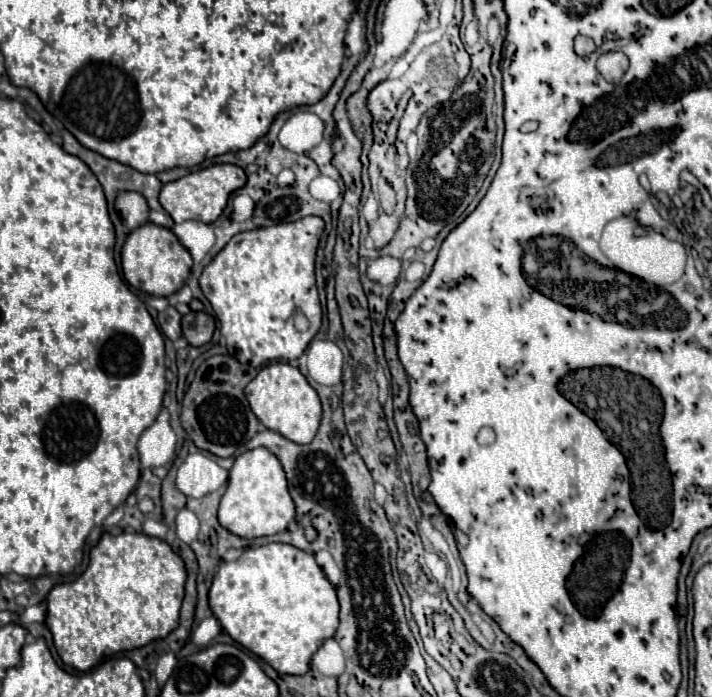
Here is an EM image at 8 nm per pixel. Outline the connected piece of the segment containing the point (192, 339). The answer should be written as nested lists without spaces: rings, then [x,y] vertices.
[[[189,312],[181,318],[181,332],[191,346],[201,346],[211,340],[215,332],[215,320],[205,312]]]

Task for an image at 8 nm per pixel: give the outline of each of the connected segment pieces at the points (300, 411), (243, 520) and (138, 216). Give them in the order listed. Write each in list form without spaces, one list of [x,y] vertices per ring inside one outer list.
[[[271,362],[263,366],[259,374],[247,384],[245,396],[257,420],[269,430],[285,436],[295,444],[309,444],[313,440],[321,420],[321,402],[317,392],[295,366],[285,362]]]
[[[255,448],[237,456],[233,468],[229,470],[227,490],[221,498],[219,524],[231,534],[251,540],[283,532],[293,518],[293,500],[289,498],[281,462],[265,448]]]
[[[131,190],[121,192],[115,198],[115,208],[121,212],[121,218],[129,230],[135,230],[137,226],[149,222],[149,206],[141,194],[133,194]]]

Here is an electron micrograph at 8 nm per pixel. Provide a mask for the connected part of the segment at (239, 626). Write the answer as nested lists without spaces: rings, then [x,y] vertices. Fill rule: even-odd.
[[[265,544],[247,548],[233,562],[223,562],[213,576],[209,590],[209,608],[221,628],[241,646],[269,662],[279,674],[305,674],[315,650],[335,634],[339,622],[339,606],[335,586],[325,578],[311,552],[303,552],[291,544]]]

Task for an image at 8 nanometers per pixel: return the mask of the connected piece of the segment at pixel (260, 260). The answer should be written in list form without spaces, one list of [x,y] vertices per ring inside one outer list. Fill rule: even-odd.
[[[305,216],[295,222],[239,232],[211,264],[205,266],[199,286],[221,322],[229,356],[241,364],[259,368],[269,360],[295,360],[321,328],[321,304],[315,288],[315,252],[323,226],[319,216]],[[297,314],[305,314],[311,324],[305,332],[293,326]]]

